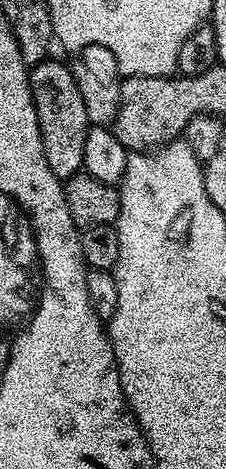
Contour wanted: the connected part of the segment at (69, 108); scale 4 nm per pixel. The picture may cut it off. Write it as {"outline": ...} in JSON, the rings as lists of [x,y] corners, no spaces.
{"outline":[[[45,60],[31,67],[28,83],[38,116],[46,164],[50,164],[50,172],[54,172],[56,178],[67,180],[83,171],[82,147],[86,145],[90,123],[86,116],[86,103],[82,100],[82,92],[78,92],[78,80],[74,80],[71,65],[67,61],[52,61]]]}

